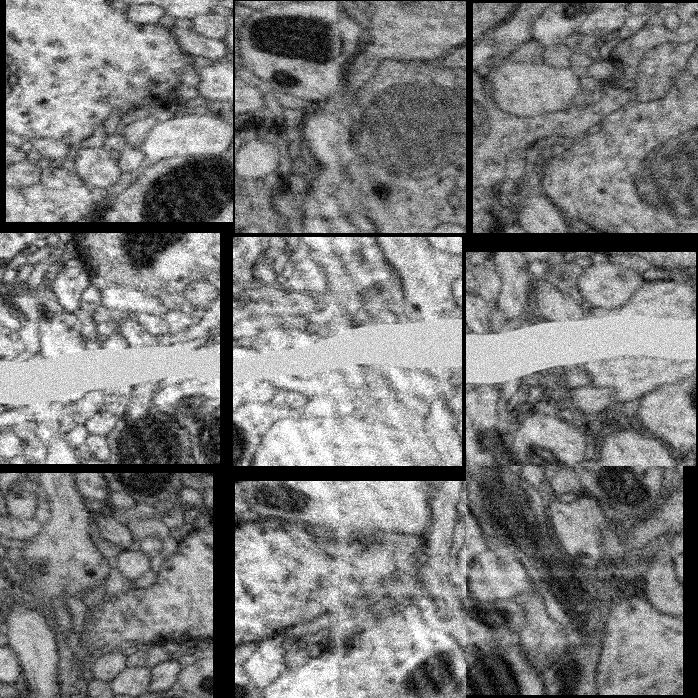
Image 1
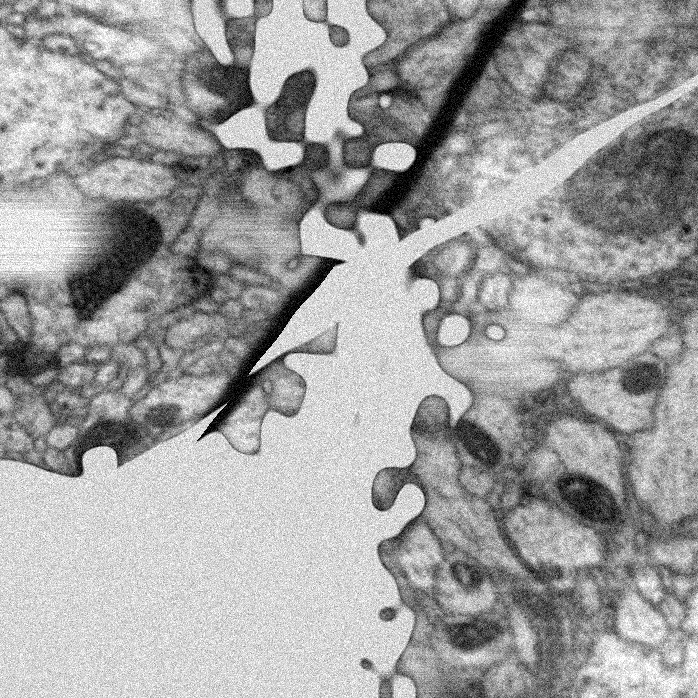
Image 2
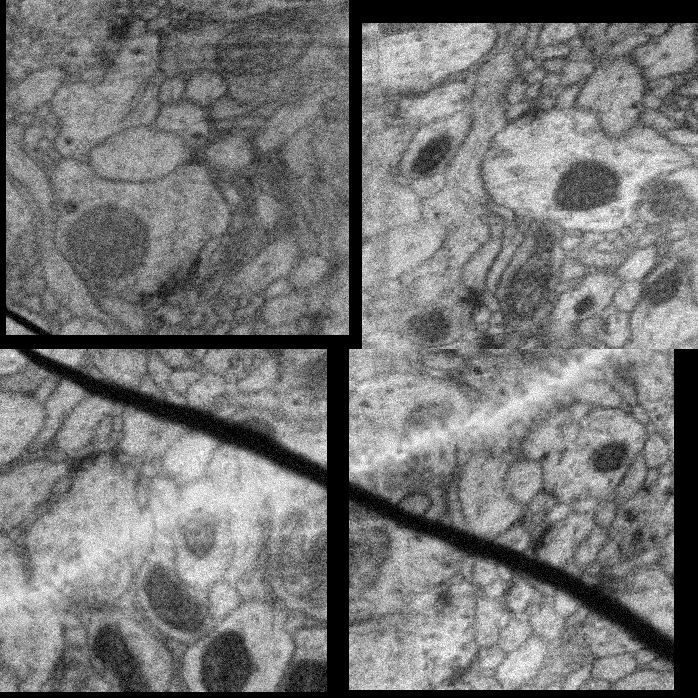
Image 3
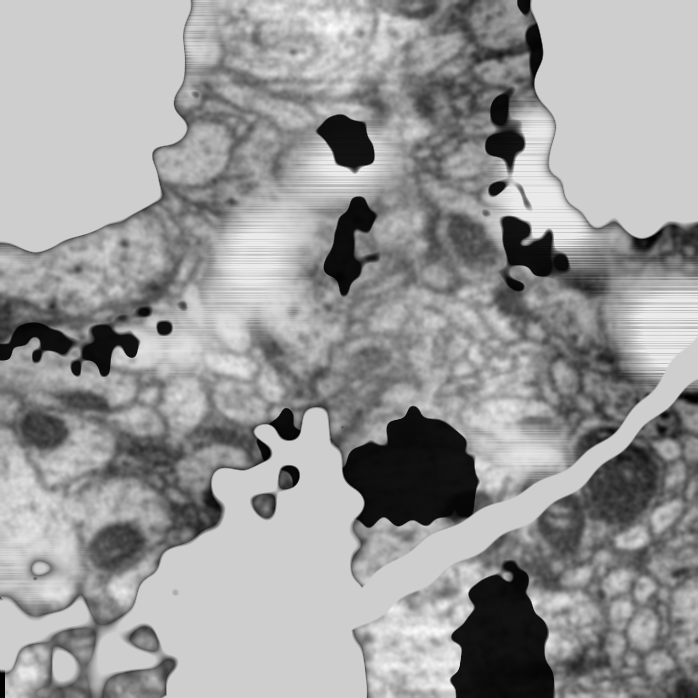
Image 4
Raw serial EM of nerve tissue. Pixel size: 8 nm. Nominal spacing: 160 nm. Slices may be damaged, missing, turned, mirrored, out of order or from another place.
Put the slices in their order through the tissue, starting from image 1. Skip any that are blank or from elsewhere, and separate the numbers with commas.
1, 2, 4, 3

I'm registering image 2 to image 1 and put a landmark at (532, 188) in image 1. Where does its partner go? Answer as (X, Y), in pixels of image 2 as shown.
(426, 185)

